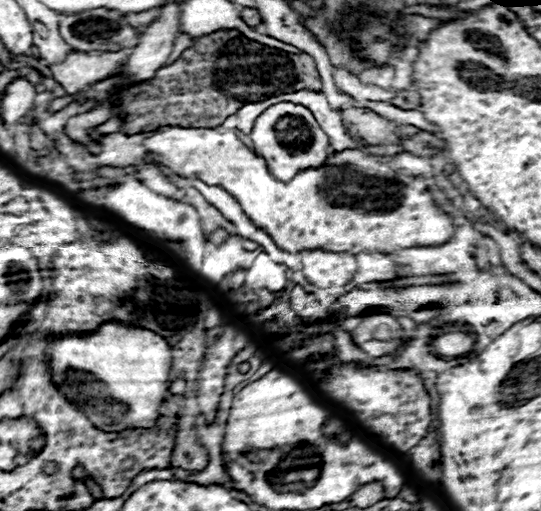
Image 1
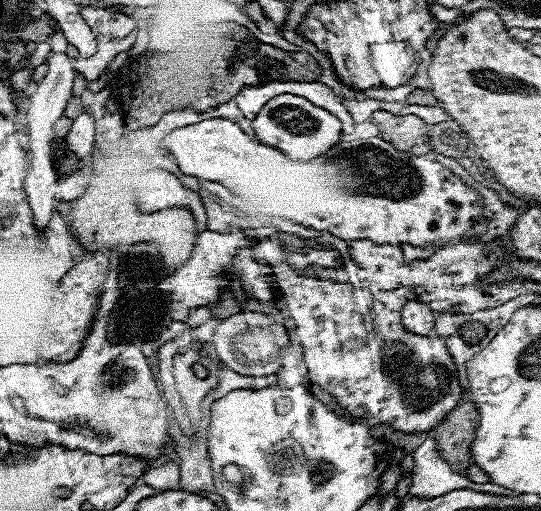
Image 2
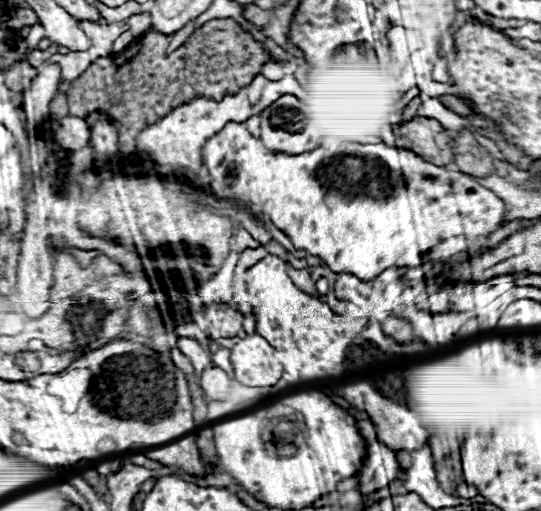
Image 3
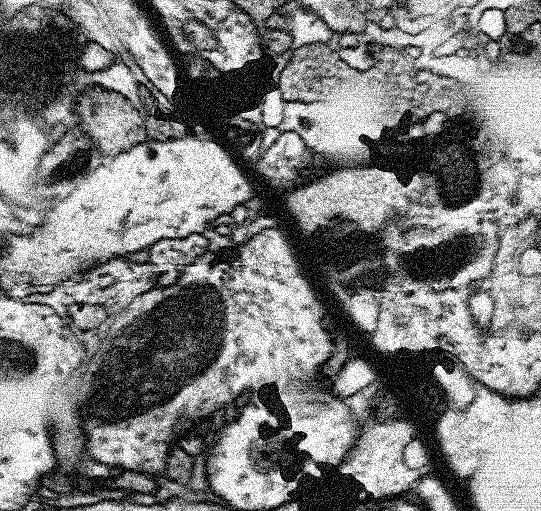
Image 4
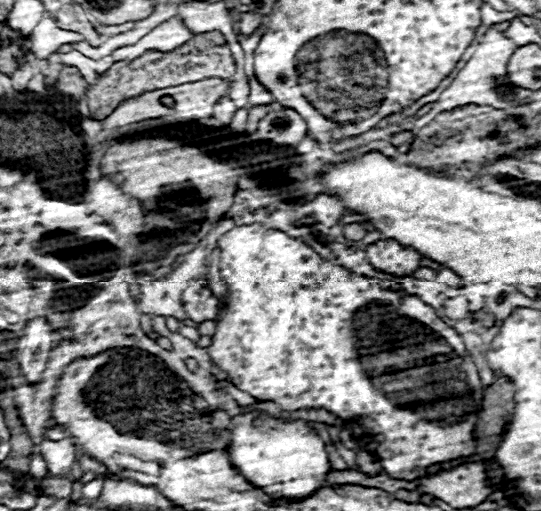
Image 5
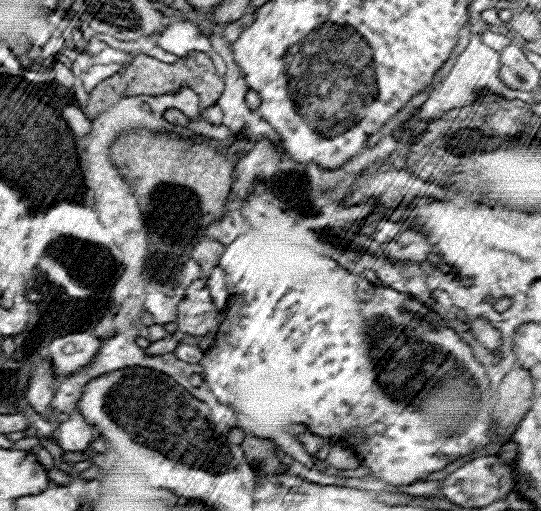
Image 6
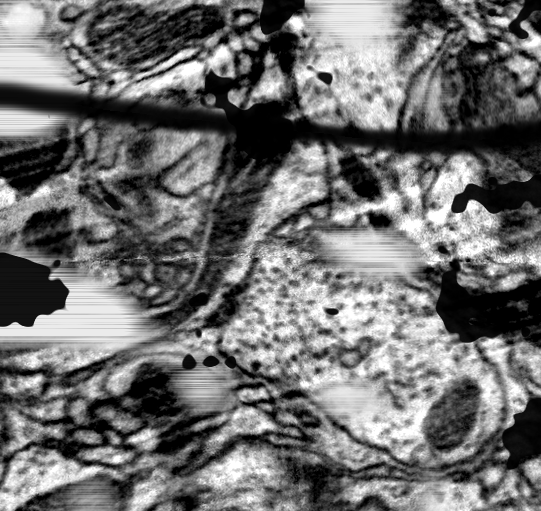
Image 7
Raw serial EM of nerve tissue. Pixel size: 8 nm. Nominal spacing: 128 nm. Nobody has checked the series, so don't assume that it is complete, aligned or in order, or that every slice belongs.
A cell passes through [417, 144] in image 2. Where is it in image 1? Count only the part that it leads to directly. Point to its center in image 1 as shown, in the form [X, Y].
[367, 130]

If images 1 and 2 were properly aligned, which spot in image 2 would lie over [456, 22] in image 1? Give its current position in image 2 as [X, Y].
[448, 24]

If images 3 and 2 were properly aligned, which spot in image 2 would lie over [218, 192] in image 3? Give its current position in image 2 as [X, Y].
[194, 175]

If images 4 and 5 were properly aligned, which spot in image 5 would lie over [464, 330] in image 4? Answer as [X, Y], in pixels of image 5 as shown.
[57, 326]

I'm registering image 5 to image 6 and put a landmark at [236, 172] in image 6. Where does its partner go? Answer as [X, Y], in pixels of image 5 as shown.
[244, 153]

